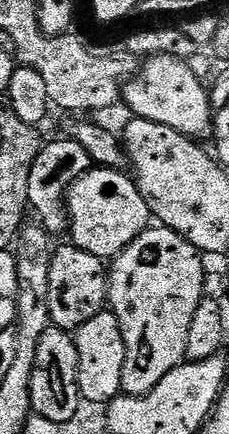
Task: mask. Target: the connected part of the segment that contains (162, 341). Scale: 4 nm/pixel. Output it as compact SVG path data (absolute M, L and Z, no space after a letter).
M164 226L146 228L131 246L113 257L108 269L107 304L123 330L125 361L121 391L124 395L146 396L171 370L186 363L191 318L195 318L199 302L206 299L205 266L206 261L187 238Z

